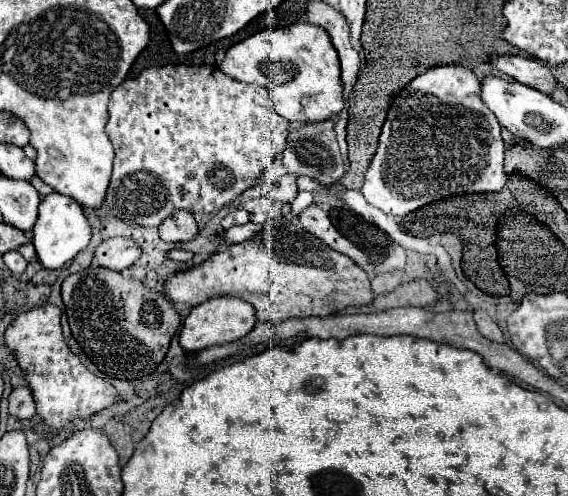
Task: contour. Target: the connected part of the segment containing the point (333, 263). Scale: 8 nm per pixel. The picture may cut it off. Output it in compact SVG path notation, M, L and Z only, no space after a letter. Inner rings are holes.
M297 225L265 229L245 243L217 251L199 267L171 275L163 295L175 303L189 305L199 305L219 295L241 297L257 309L259 321L273 325L289 317L327 317L345 307L361 307L373 301L367 273Z

